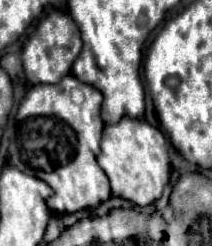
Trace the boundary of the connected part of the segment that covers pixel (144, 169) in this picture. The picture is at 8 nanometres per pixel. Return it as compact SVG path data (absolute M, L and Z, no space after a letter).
M122 118L118 124L104 126L98 164L112 184L112 194L126 198L138 206L148 206L162 196L170 180L170 160L164 134L144 120Z

